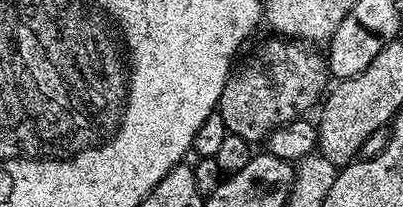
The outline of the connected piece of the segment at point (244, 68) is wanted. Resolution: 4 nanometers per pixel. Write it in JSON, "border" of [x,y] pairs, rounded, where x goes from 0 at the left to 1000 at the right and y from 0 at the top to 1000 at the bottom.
{"border":[[[727,184],[677,188],[655,198],[561,382],[536,531],[556,570],[556,609],[573,657],[623,686],[658,681],[680,618],[757,565],[767,546],[759,536],[779,498],[782,517],[811,440],[814,333],[797,246]]]}

